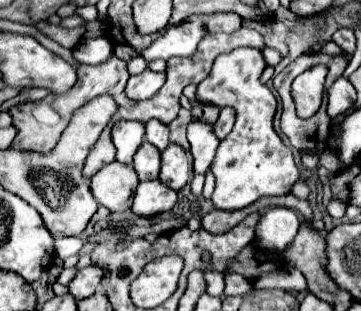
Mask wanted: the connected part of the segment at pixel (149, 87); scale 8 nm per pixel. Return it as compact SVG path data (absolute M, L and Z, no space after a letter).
M145 69L143 73L129 77L127 81L127 97L133 101L145 101L151 99L165 83L165 73L153 73L151 69Z

